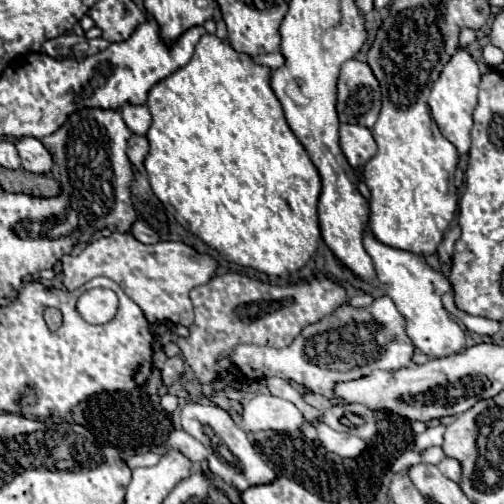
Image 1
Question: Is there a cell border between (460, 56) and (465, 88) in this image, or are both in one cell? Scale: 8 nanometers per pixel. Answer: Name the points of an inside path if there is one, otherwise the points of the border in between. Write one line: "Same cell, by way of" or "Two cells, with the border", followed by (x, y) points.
Same cell, by way of (467, 72)

